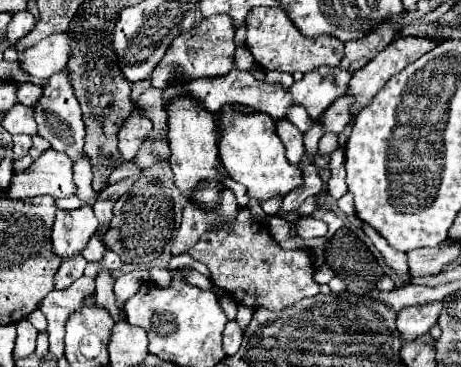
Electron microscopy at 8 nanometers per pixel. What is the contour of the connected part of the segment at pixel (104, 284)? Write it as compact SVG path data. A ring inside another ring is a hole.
M103 270L95 278L97 288L95 288L95 300L101 300L103 306L107 306L113 312L113 318L119 320L119 310L115 306L115 294L113 294L113 280L109 278L109 272Z

